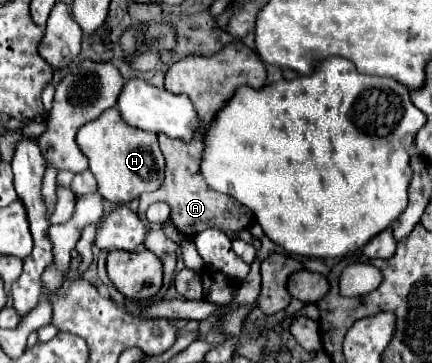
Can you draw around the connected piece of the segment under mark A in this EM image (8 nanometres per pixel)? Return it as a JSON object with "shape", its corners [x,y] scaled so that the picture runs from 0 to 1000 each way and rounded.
{"shape":[[[366,369],[370,413],[384,435],[384,485],[361,529],[333,529],[324,534],[324,567],[319,567],[319,595],[338,584],[338,573],[356,556],[384,556],[398,573],[398,612],[412,639],[421,645],[454,645],[477,628],[505,628],[523,639],[532,656],[546,656],[546,645],[565,628],[579,623],[583,612],[583,584],[546,556],[542,545],[528,545],[528,534],[509,534],[472,501],[463,479],[463,424],[468,424],[468,391],[463,380],[449,380],[444,391],[421,391],[421,386],[398,386],[384,369]]]}

